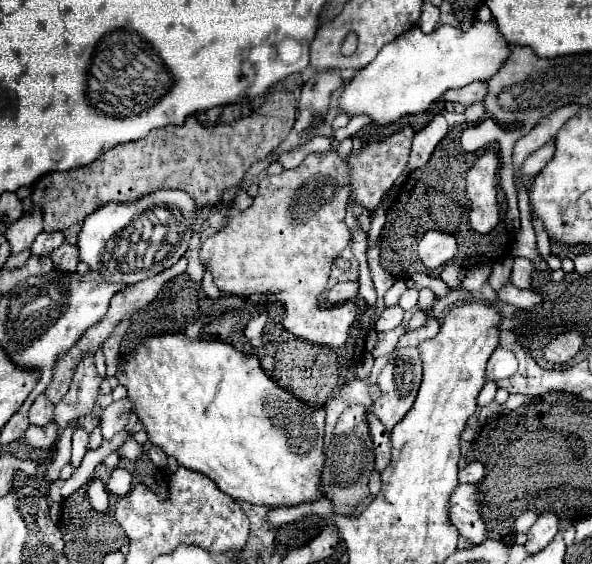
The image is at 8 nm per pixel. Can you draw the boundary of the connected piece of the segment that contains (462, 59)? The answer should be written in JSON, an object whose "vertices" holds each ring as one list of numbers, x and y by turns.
{"vertices":[[494,19,486,23,476,21,470,31,462,31,450,25,440,25,426,35,418,27,412,27,410,31,406,31,406,35,400,35,398,39,386,43,386,47,382,47,378,57,368,67,358,71,358,75,348,83,348,87,340,95,340,107,348,115,370,115,374,123,386,125,398,121,402,115,426,111,448,89,462,89,474,81,490,79,502,69,506,57,510,57,510,45,506,43,506,39,502,39]]}

